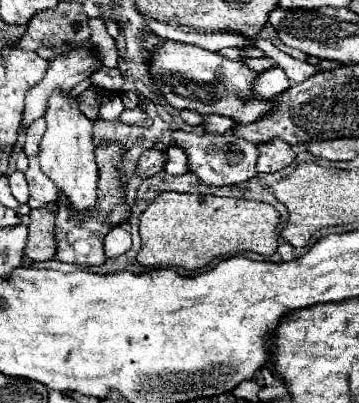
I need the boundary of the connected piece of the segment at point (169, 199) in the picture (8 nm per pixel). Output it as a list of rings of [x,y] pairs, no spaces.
[[[161,193],[141,213],[141,249],[137,261],[143,267],[181,267],[203,269],[215,259],[235,255],[241,251],[253,251],[263,257],[271,257],[277,251],[275,227],[279,213],[261,201],[217,197],[217,195],[193,195],[193,193]]]

